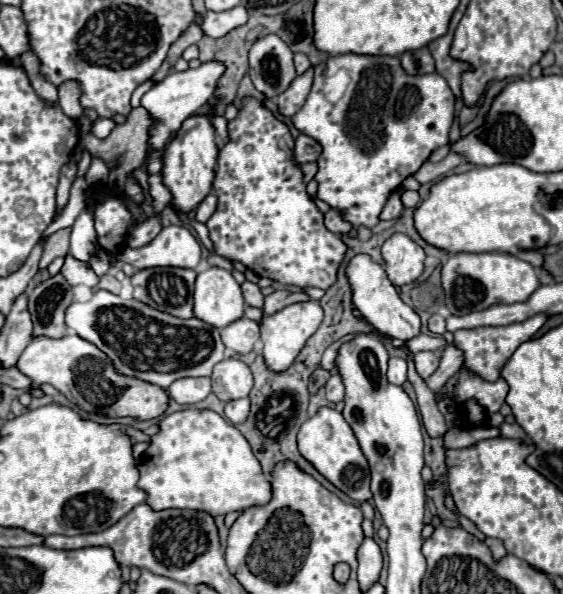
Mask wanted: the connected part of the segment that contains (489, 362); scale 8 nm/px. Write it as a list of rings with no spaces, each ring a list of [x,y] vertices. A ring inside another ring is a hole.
[[[533,316],[531,320],[519,322],[519,324],[509,324],[509,326],[499,326],[499,328],[473,328],[473,330],[463,330],[455,332],[453,344],[463,352],[463,368],[471,370],[475,376],[495,382],[501,374],[503,364],[509,360],[509,356],[515,352],[515,348],[523,342],[527,342],[543,324],[547,316]]]

